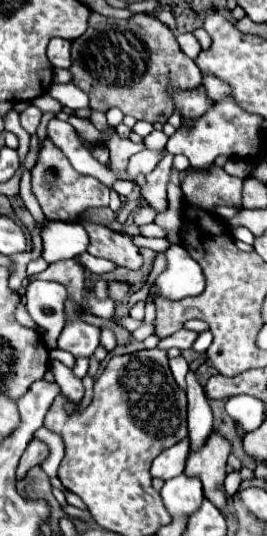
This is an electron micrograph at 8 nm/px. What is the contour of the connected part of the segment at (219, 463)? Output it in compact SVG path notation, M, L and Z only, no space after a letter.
M212 433L200 451L188 455L184 471L188 477L198 477L202 481L204 497L214 507L218 507L224 513L224 517L230 517L230 499L224 491L228 455L230 443L224 437Z

